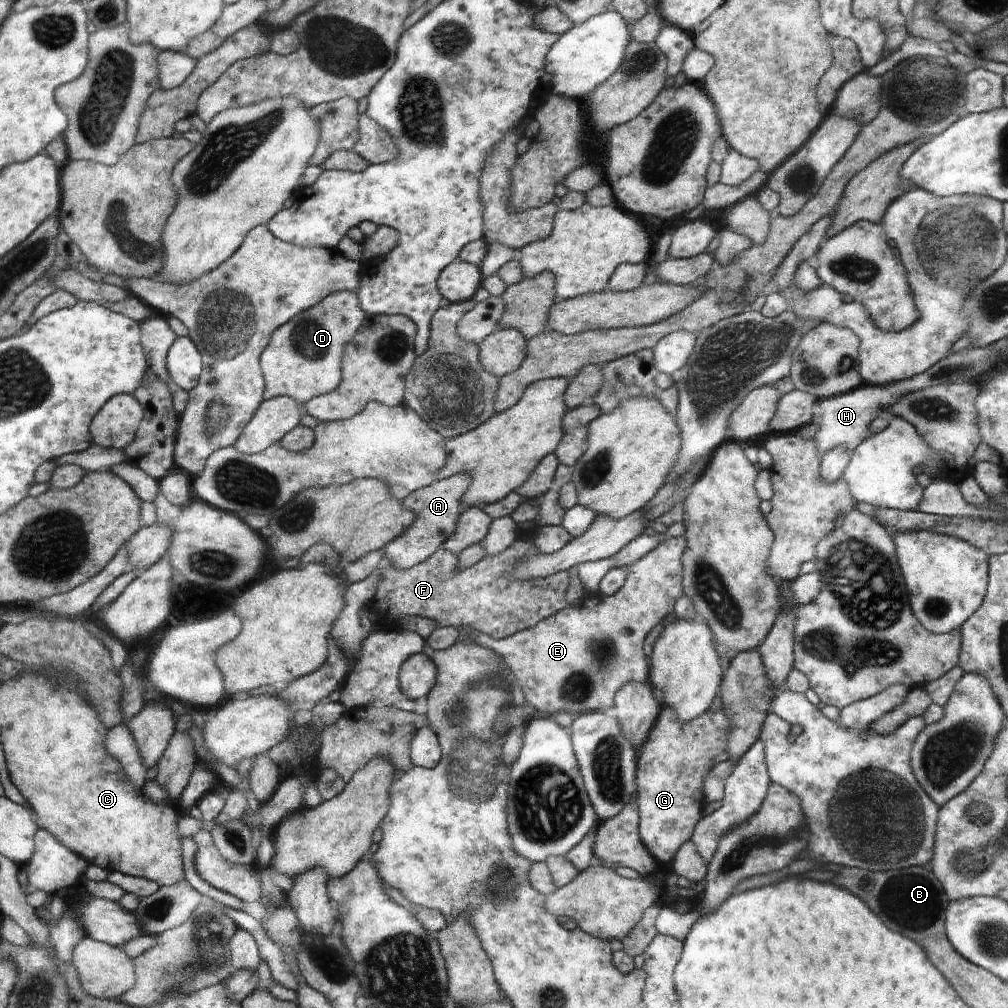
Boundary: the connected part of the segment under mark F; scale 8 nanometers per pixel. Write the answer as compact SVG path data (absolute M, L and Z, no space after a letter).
M533 533L518 535L512 547L500 554L486 556L470 568L461 568L457 556L442 547L417 567L402 570L381 565L382 580L378 590L366 604L378 614L378 629L397 629L402 616L421 616L434 620L437 627L470 626L491 638L501 640L519 631L537 627L542 620L557 615L568 607L566 592L570 586L569 570L556 572L548 578L510 578L510 570L524 560L526 554L538 552L533 544Z

